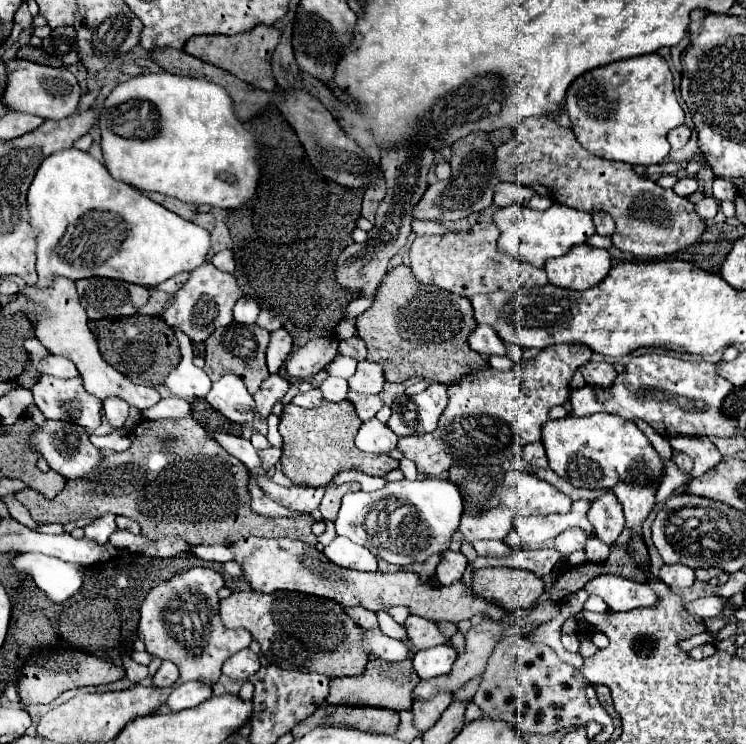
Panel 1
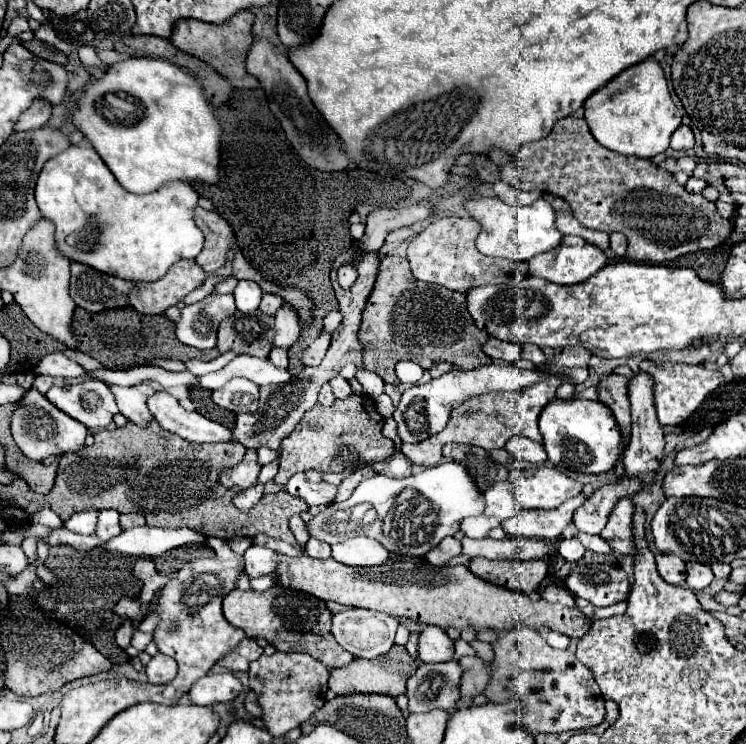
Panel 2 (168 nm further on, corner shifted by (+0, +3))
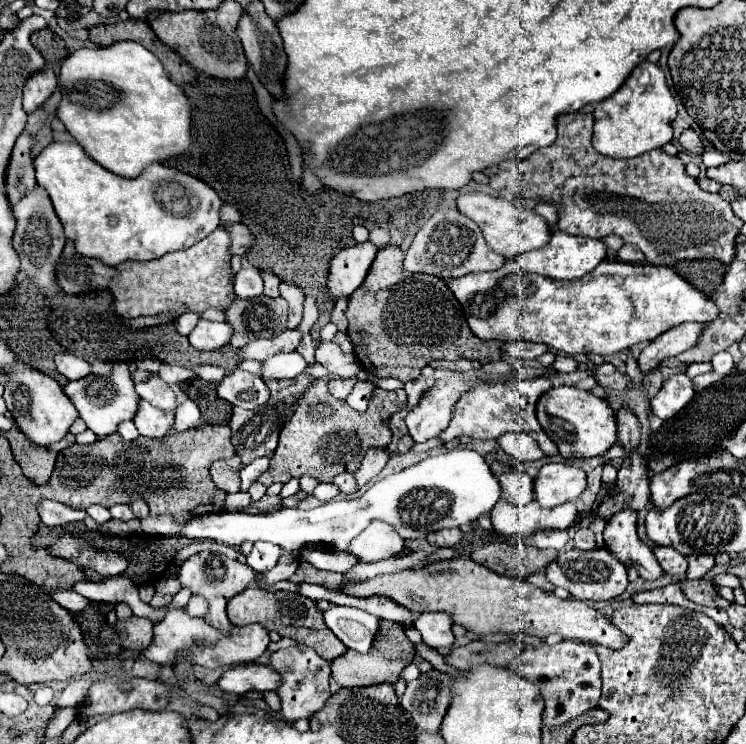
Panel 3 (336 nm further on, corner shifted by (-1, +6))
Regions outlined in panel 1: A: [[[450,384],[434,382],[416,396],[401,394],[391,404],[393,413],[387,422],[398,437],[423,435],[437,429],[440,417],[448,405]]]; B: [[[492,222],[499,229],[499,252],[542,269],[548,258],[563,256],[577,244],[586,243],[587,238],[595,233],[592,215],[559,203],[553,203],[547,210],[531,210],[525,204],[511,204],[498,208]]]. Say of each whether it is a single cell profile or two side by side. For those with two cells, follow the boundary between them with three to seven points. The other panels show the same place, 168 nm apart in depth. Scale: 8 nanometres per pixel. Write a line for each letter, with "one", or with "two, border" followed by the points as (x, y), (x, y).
A: one
B: one

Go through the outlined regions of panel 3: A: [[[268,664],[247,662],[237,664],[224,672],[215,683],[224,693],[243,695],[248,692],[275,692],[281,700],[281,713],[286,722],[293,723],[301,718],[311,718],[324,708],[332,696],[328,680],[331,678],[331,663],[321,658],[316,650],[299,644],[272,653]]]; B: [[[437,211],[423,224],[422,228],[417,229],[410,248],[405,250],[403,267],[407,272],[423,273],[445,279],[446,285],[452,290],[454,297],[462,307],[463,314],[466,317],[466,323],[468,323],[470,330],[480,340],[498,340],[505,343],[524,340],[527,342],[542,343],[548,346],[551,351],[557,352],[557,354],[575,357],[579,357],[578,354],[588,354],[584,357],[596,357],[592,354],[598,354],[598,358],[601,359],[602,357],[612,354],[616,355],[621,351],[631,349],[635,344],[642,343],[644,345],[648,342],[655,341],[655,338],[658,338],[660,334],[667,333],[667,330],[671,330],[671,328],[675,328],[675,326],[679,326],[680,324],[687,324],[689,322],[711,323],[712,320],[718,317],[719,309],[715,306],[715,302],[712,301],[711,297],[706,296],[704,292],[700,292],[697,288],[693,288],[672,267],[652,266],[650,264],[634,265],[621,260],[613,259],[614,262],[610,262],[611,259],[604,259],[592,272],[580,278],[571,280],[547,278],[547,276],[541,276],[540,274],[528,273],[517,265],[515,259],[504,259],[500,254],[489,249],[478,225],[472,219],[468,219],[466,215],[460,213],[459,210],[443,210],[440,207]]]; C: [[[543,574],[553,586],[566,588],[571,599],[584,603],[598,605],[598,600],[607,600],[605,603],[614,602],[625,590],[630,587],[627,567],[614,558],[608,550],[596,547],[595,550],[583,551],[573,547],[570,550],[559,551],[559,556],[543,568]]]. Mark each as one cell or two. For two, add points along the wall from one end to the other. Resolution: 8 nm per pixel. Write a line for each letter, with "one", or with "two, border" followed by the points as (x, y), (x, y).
A: two, border (267, 664), (280, 675), (281, 680), (277, 691)
B: two, border (505, 259), (497, 269), (471, 272), (445, 279)
C: one

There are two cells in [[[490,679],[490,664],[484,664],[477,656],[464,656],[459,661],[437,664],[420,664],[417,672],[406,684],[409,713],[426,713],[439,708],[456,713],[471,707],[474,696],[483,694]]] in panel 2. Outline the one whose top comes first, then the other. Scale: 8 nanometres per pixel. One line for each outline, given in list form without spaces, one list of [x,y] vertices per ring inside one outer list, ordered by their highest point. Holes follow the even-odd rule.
[[[464,656],[458,662],[463,667],[464,673],[460,682],[460,699],[456,701],[455,708],[450,714],[471,707],[474,696],[483,694],[490,679],[490,664],[484,664],[479,657]]]
[[[458,661],[420,664],[406,684],[409,713],[426,713],[439,708],[450,712],[460,699],[464,670]]]

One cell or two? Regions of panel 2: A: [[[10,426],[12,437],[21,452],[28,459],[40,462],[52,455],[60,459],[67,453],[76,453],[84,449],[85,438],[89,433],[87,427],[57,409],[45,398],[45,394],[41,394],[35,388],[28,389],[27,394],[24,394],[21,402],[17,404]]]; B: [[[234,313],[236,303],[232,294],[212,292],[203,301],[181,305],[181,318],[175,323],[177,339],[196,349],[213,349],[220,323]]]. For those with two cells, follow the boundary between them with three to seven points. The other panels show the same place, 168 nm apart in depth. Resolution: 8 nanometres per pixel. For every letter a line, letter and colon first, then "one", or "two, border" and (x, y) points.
A: one
B: one

